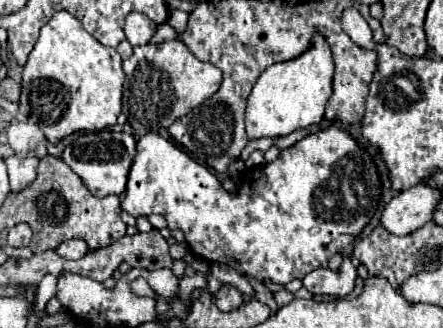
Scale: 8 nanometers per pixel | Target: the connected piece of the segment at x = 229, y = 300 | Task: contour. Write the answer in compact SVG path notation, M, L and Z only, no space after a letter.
M223 286L219 292L215 292L215 296L217 296L215 304L221 312L237 310L243 304L243 294L235 286Z

